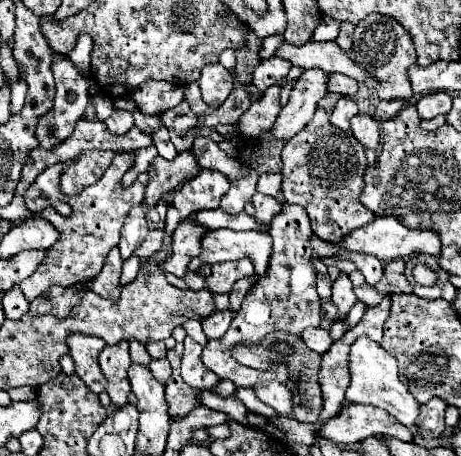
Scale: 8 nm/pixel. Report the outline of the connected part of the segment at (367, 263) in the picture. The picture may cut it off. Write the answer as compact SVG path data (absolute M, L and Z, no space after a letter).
M342 253L342 257L350 259L350 261L354 261L358 265L362 275L366 277L368 287L374 287L382 279L384 267L382 267L380 261L376 261L376 257L362 257L362 255L356 255L356 253Z

